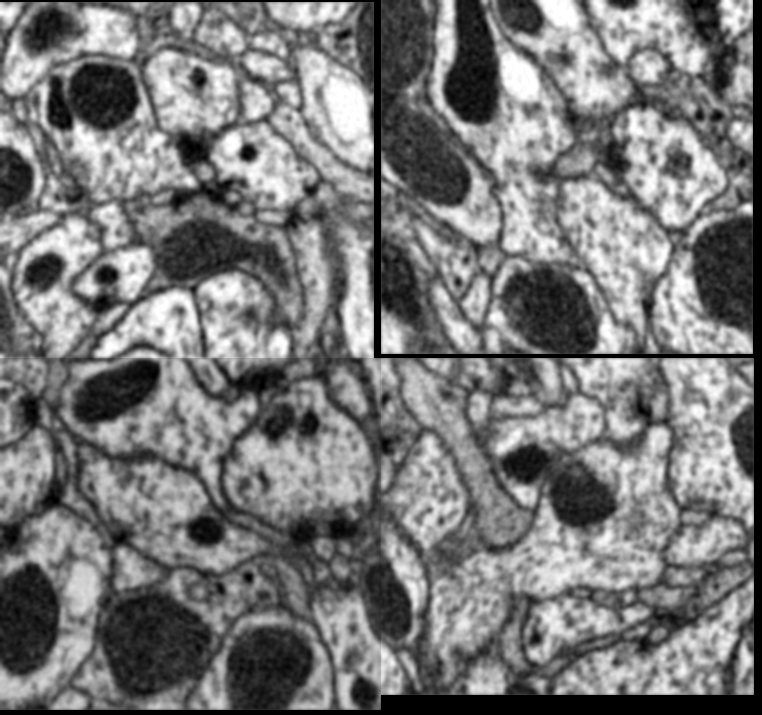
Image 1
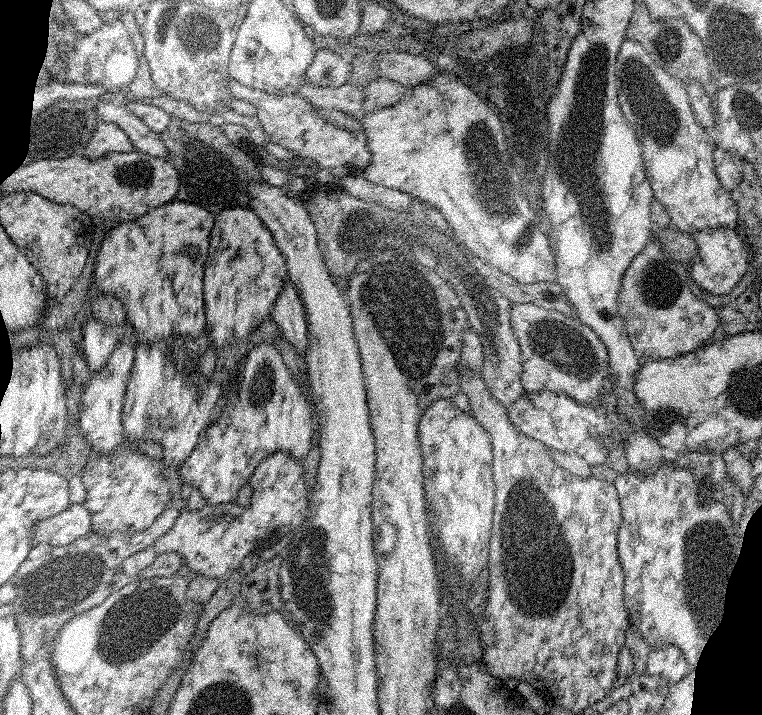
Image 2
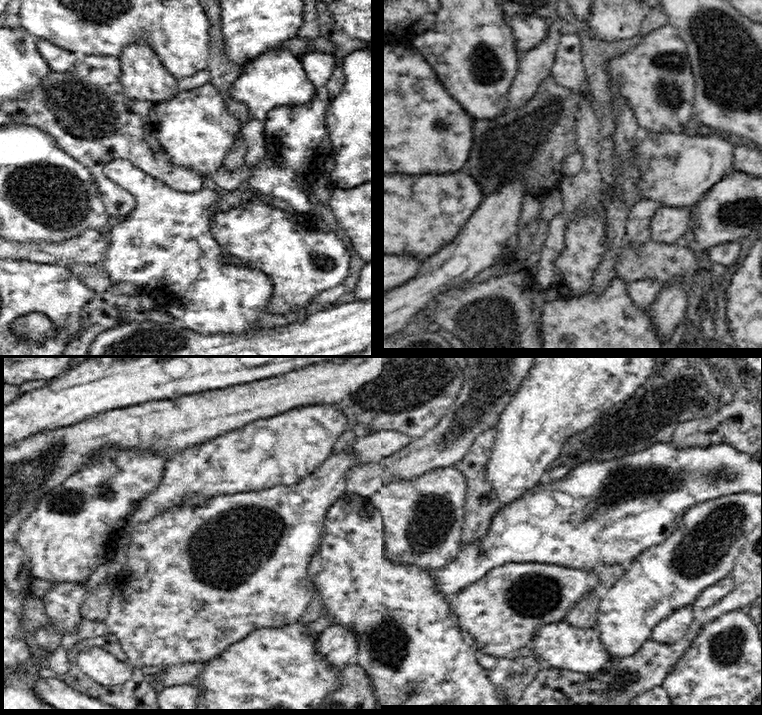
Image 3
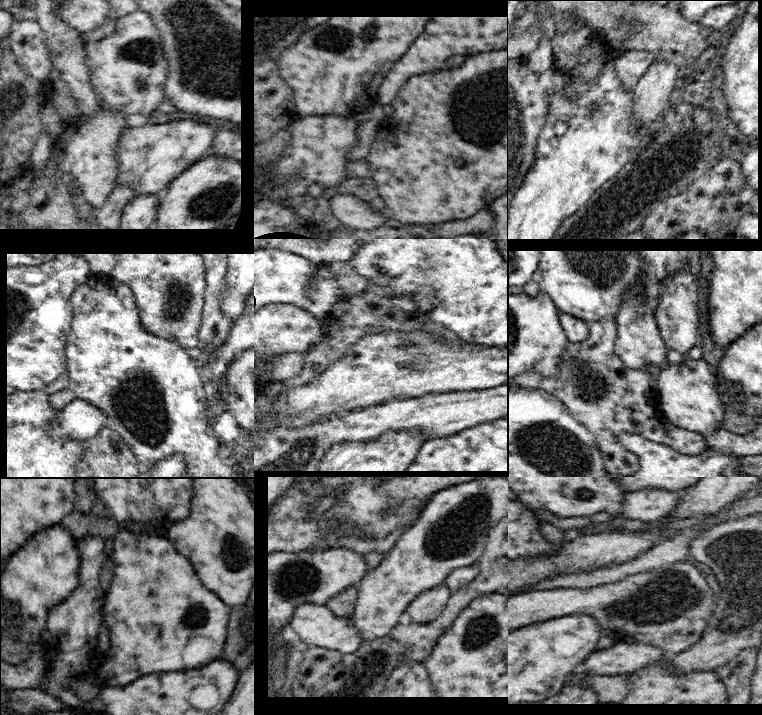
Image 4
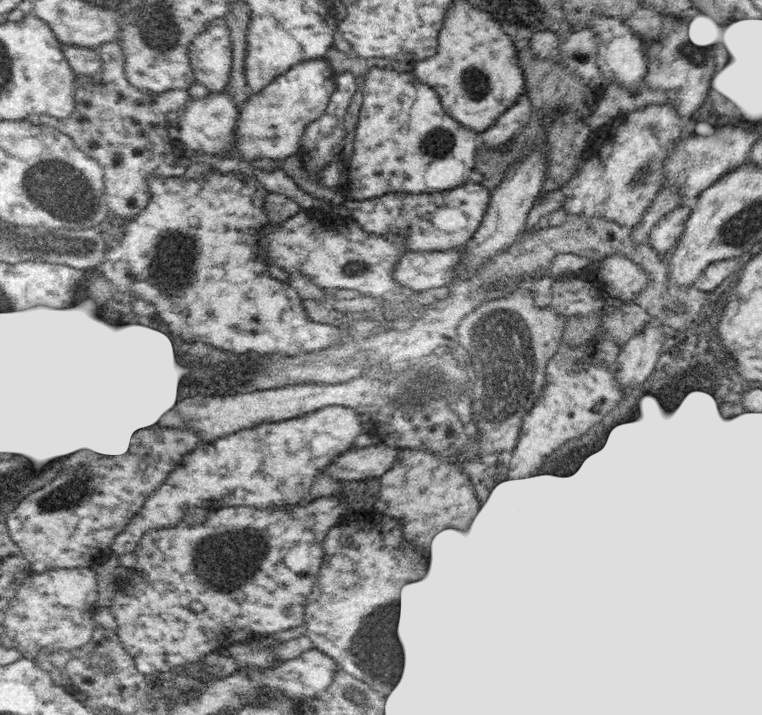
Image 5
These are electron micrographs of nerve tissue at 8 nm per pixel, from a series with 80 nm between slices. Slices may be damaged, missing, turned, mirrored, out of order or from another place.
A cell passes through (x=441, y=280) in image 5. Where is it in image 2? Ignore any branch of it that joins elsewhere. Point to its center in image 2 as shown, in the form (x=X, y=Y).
(x=289, y=313)

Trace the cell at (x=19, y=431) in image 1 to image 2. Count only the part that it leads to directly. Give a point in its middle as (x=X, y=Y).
(x=11, y=286)

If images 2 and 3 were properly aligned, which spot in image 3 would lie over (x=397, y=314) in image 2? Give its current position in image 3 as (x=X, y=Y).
(x=407, y=371)

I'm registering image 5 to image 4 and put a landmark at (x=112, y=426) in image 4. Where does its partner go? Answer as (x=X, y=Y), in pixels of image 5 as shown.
(x=351, y=674)

